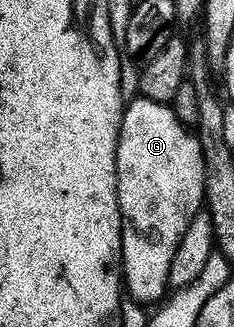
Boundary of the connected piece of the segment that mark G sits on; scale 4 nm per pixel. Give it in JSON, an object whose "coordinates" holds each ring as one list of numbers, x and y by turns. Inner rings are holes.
{"coordinates":[[135,97,123,109,115,164,123,218,121,279,131,299,155,305,169,291,169,265,173,265,185,229,205,203,201,145,168,104]]}

